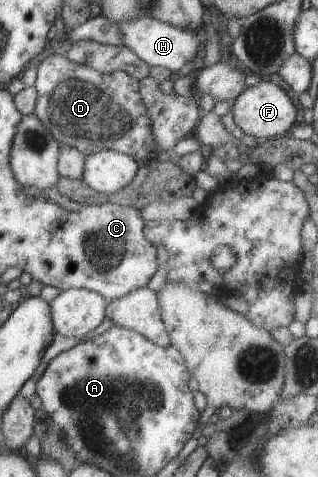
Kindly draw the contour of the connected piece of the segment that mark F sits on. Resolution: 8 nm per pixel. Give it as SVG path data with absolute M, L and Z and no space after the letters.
M268 79L262 80L256 86L246 87L231 102L233 122L245 135L255 139L267 139L288 134L295 122L295 108L291 100L277 84Z

